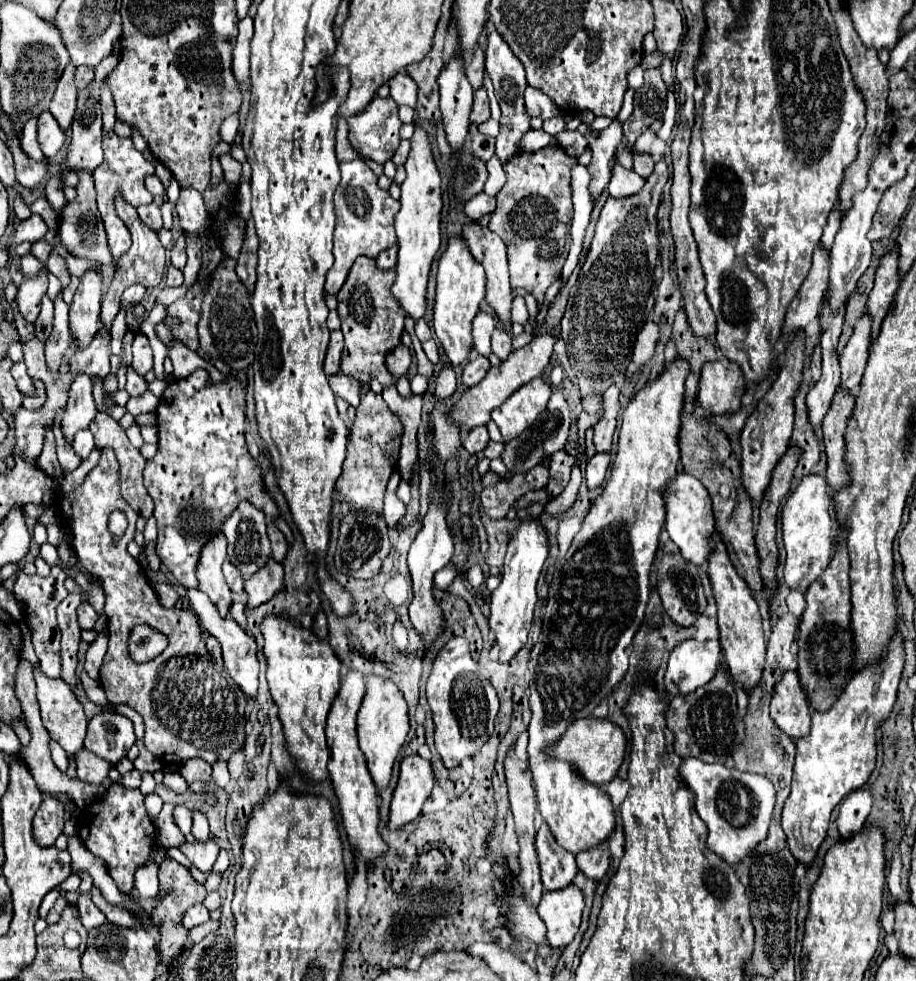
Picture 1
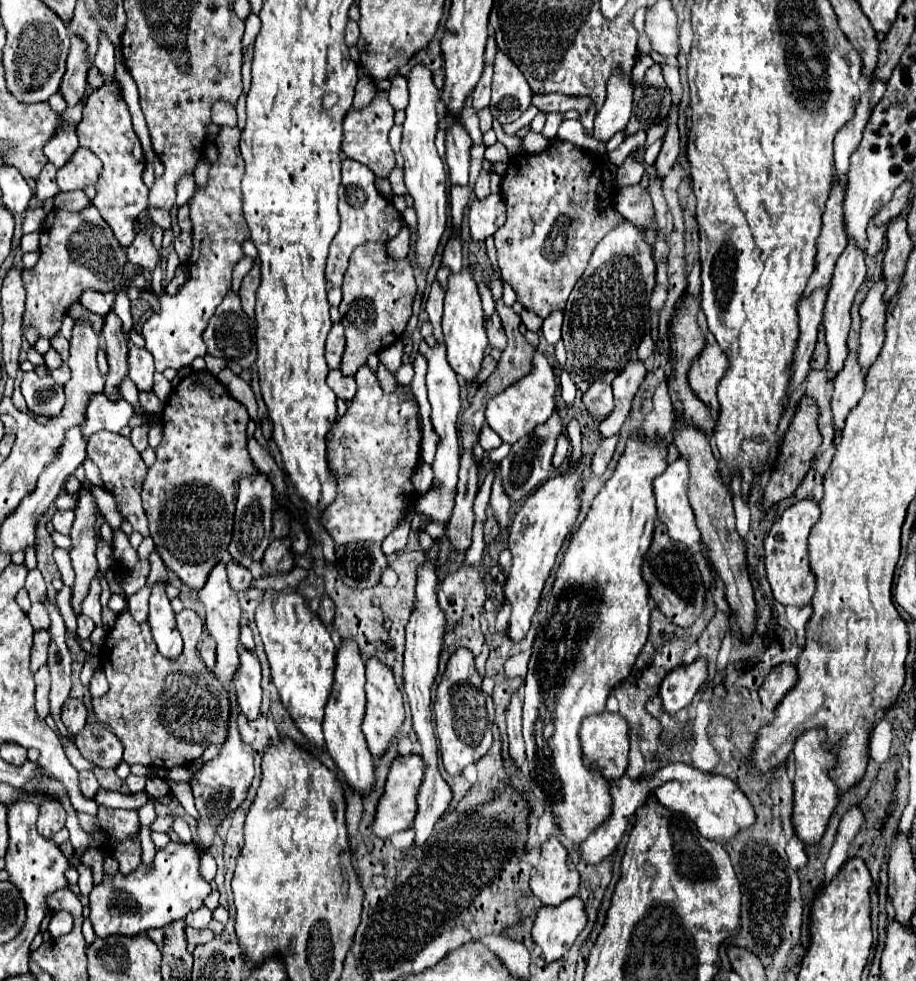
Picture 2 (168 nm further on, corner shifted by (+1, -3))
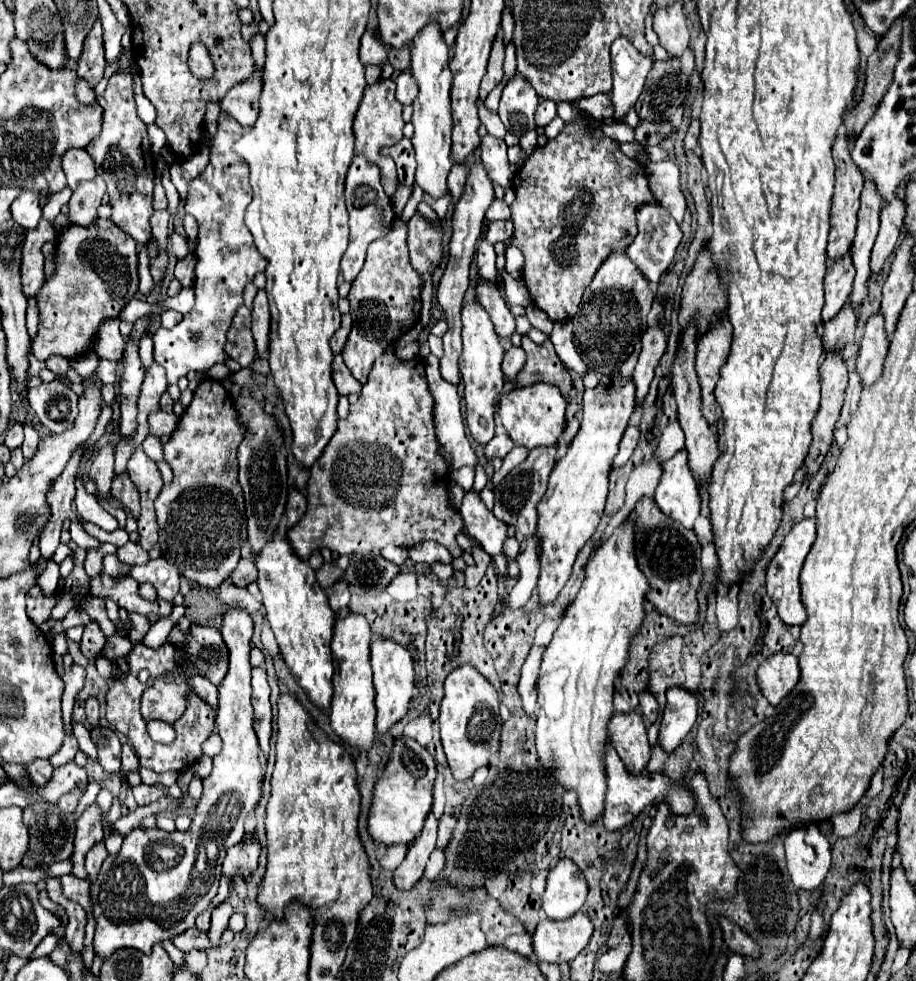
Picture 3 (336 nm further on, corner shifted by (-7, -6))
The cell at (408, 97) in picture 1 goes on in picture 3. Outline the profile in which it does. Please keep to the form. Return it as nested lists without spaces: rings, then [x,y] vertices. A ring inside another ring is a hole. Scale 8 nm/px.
[[[401,72],[395,80],[397,84],[397,100],[401,104],[411,104],[417,96],[417,82],[415,78],[411,76],[411,72]]]

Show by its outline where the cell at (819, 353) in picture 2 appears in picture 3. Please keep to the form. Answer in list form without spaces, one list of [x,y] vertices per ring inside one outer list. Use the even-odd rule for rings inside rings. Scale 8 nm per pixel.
[[[845,304],[841,312],[825,324],[823,346],[827,350],[841,350],[845,344],[853,342],[855,326],[857,326],[857,312],[855,308],[851,308],[851,304]]]

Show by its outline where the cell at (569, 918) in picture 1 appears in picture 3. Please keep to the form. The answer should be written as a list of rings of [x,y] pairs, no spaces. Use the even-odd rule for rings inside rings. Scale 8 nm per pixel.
[[[575,914],[565,922],[541,920],[533,932],[533,952],[539,962],[571,962],[589,944],[591,934],[593,924],[583,914]]]

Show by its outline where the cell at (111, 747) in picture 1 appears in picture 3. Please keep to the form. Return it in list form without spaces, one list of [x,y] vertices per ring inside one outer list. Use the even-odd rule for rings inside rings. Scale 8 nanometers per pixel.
[[[95,726],[91,730],[91,738],[99,752],[99,764],[107,772],[119,772],[121,770],[121,742],[117,734],[111,728]]]

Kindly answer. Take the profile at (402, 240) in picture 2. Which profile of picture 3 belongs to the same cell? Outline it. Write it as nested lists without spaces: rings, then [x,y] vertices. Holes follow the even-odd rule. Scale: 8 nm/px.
[[[419,212],[409,220],[409,252],[411,252],[411,264],[419,272],[422,280],[421,301],[422,308],[419,322],[423,327],[428,327],[431,320],[432,298],[434,294],[433,272],[441,264],[443,258],[443,230],[439,226],[433,226],[427,222],[425,216]]]

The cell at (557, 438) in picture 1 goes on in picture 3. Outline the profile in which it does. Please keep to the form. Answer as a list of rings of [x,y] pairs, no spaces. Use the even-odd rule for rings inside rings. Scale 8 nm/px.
[[[535,448],[529,452],[527,460],[511,470],[495,488],[495,506],[493,506],[493,514],[509,524],[515,526],[515,538],[517,542],[523,542],[525,538],[535,534],[535,524],[537,524],[537,504],[543,498],[543,492],[547,490],[547,478],[551,474],[551,468],[555,466],[555,458],[557,458],[557,450],[555,448]]]

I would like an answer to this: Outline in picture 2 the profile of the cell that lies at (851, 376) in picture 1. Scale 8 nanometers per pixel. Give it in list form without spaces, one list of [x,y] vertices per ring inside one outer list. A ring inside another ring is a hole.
[[[881,279],[879,283],[875,283],[859,313],[861,313],[861,331],[859,331],[859,345],[857,345],[857,361],[859,365],[867,371],[871,367],[871,363],[877,359],[881,347],[883,347],[883,339],[885,339],[885,303],[883,303],[883,291],[885,291],[885,281]]]

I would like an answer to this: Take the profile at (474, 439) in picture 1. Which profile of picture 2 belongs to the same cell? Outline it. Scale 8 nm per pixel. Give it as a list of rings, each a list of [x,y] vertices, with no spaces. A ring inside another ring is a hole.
[[[485,425],[485,427],[481,429],[481,433],[479,433],[479,445],[481,445],[487,453],[493,451],[493,449],[497,449],[501,443],[503,443],[501,437],[499,437],[489,425]]]

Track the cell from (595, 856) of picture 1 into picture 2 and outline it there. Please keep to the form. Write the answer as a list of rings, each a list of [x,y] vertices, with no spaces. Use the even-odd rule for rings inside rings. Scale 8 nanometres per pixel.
[[[669,763],[645,779],[629,779],[623,775],[609,785],[613,797],[611,817],[579,845],[579,855],[583,861],[589,861],[589,865],[599,865],[615,851],[627,829],[627,819],[647,801],[649,793],[655,793],[659,803],[667,809],[687,815],[697,825],[701,837],[709,841],[729,843],[739,831],[749,829],[755,823],[755,807],[751,807],[751,801],[747,801],[747,795],[739,789],[739,785],[735,785],[735,781],[717,773],[703,773],[687,763]]]

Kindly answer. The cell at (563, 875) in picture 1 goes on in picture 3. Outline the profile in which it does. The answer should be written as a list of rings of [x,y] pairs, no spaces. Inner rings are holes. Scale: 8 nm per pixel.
[[[569,858],[549,870],[543,894],[543,912],[549,920],[567,920],[581,910],[587,896],[585,876]]]

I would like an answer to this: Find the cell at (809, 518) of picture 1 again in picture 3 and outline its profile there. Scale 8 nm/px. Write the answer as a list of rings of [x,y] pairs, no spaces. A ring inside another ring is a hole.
[[[803,520],[799,524],[793,526],[793,530],[783,538],[781,548],[777,552],[777,556],[771,560],[769,568],[767,568],[767,594],[773,600],[773,604],[777,606],[777,614],[779,618],[789,624],[789,626],[801,626],[807,620],[805,608],[801,604],[801,588],[799,588],[799,572],[803,566],[805,556],[809,554],[809,548],[815,542],[815,520]]]

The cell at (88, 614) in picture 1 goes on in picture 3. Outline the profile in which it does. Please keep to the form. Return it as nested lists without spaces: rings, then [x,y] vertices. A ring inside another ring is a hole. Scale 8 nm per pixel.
[[[91,622],[91,624],[85,626],[83,638],[81,638],[81,652],[83,652],[87,658],[95,658],[97,652],[103,650],[105,642],[107,642],[107,638],[103,636],[101,628],[99,628],[95,622]]]

